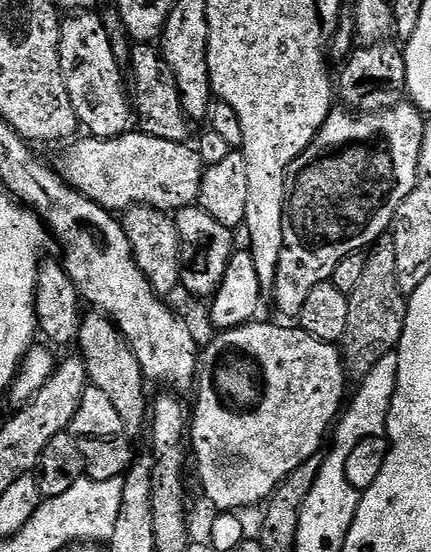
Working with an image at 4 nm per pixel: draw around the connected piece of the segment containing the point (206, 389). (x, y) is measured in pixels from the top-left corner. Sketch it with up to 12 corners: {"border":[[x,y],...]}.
{"border":[[243,324],[200,357],[190,448],[263,505],[342,412],[336,344]]}

